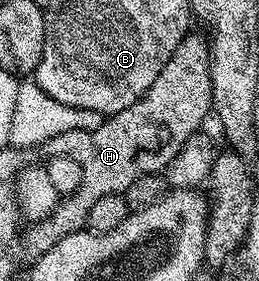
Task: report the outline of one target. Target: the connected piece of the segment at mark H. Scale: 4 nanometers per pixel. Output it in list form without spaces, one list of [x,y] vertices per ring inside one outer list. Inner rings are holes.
[[[190,32],[179,42],[147,93],[131,106],[106,117],[97,130],[68,131],[57,136],[55,142],[44,145],[46,157],[65,155],[77,158],[81,167],[81,184],[76,192],[60,201],[46,220],[29,228],[25,252],[30,261],[37,261],[51,250],[51,246],[82,231],[88,225],[91,206],[95,206],[99,198],[120,196],[139,177],[162,173],[187,138],[200,131],[206,116],[208,118],[212,111],[212,102],[208,39]]]

